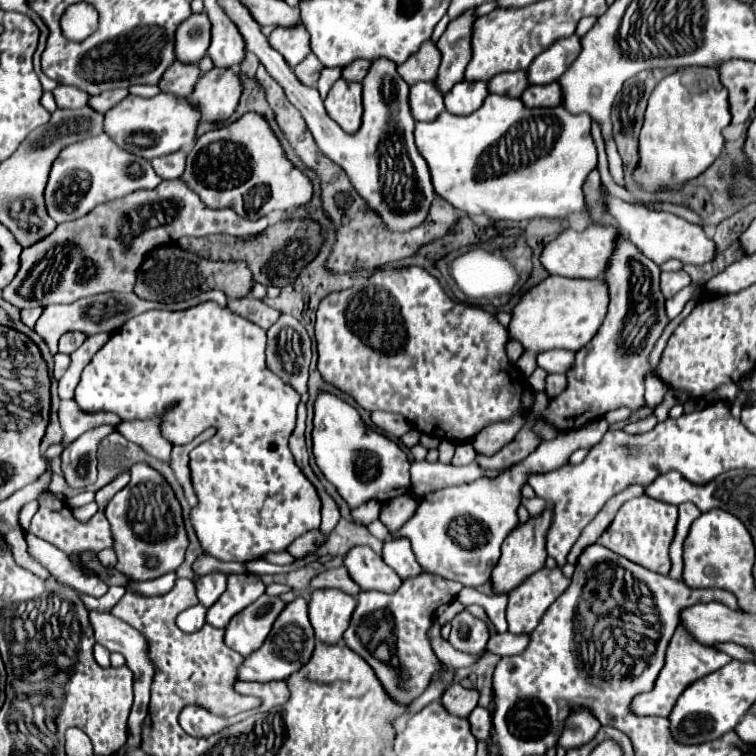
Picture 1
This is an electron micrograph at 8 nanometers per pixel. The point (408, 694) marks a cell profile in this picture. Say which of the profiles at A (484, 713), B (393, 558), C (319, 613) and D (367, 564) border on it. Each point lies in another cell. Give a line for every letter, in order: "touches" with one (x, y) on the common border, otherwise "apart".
A: apart
B: touches (413, 576)
C: touches (350, 619)
D: touches (384, 592)

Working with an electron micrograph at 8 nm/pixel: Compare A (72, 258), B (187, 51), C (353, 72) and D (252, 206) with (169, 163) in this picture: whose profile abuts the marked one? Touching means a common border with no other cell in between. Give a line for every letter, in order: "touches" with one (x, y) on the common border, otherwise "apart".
A: touches (172, 179)
B: apart
C: apart
D: touches (185, 164)

